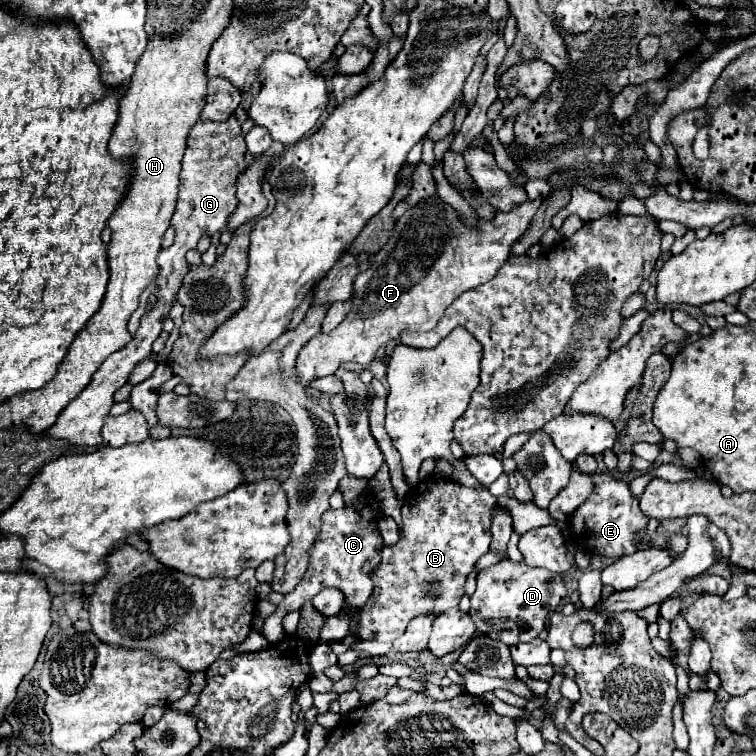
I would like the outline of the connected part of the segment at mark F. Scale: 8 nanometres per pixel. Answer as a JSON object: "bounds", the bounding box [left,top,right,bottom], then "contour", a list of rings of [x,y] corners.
{"bounds":[296,195,540,387],"contour":[[[438,195],[410,207],[394,227],[392,239],[374,255],[374,261],[366,271],[362,271],[354,281],[354,297],[352,307],[344,321],[332,331],[332,333],[318,333],[312,337],[300,351],[296,359],[296,375],[298,383],[302,387],[310,387],[314,379],[334,375],[336,369],[344,363],[358,363],[368,365],[376,359],[376,351],[386,345],[390,339],[394,339],[396,329],[408,329],[408,331],[430,331],[436,327],[438,319],[442,317],[444,309],[464,291],[474,289],[486,281],[490,281],[498,269],[504,265],[504,261],[510,255],[512,243],[528,229],[534,213],[540,207],[540,199],[522,203],[516,207],[516,211],[510,213],[496,213],[492,221],[478,223],[478,229],[470,229],[460,221],[460,215],[446,203],[440,201]]]}

